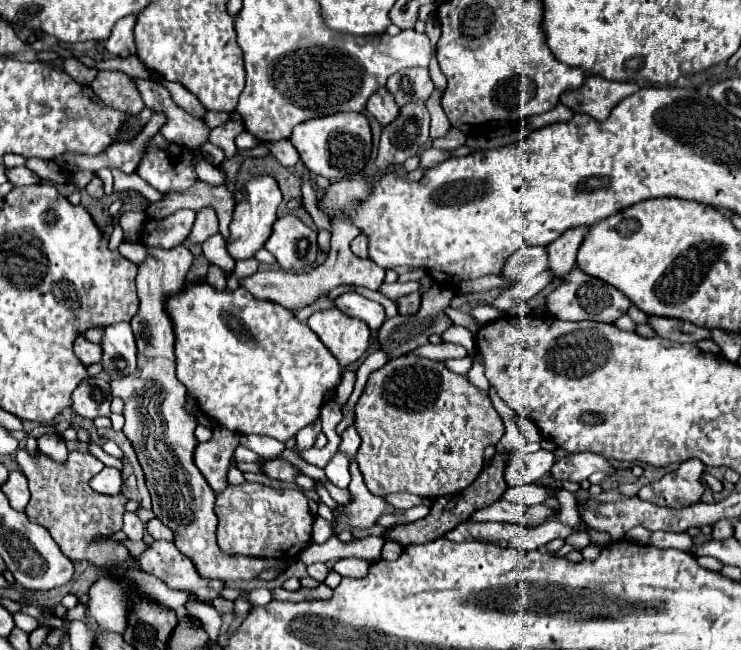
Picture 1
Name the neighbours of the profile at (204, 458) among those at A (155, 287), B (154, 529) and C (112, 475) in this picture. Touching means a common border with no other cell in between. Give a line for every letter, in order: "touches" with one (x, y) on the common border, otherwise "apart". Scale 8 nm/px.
A: touches (201, 472)
B: apart
C: apart

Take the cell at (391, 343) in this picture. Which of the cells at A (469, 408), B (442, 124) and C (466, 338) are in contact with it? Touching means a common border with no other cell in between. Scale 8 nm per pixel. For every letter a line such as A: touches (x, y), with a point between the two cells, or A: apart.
A: touches (400, 355)
B: apart
C: touches (446, 329)

